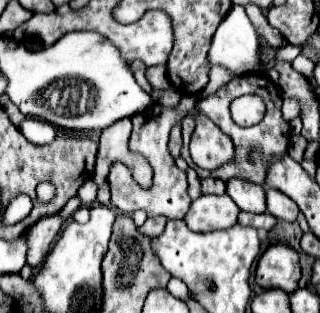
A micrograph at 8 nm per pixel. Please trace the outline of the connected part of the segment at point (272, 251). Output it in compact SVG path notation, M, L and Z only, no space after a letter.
M285 244L269 246L257 262L255 282L261 288L281 288L291 294L293 290L297 290L299 278L299 254Z

